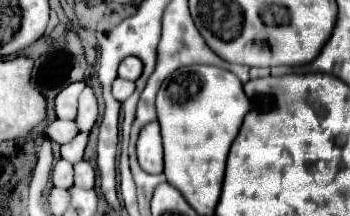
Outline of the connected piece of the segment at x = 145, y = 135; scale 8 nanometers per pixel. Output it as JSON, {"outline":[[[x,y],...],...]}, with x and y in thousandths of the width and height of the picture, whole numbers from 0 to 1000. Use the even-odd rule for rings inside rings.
{"outline":[[[449,565],[414,574],[391,639],[391,741],[397,769],[426,806],[466,796],[466,657]]]}

